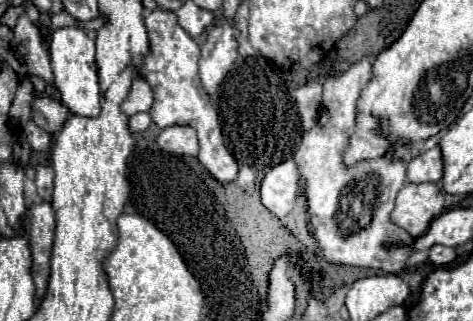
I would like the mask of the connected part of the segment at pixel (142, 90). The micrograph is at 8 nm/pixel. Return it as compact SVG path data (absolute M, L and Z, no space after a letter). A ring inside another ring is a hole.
M134 78L126 100L120 104L120 110L126 116L134 116L138 112L148 112L150 110L150 104L152 104L150 86L142 78Z

